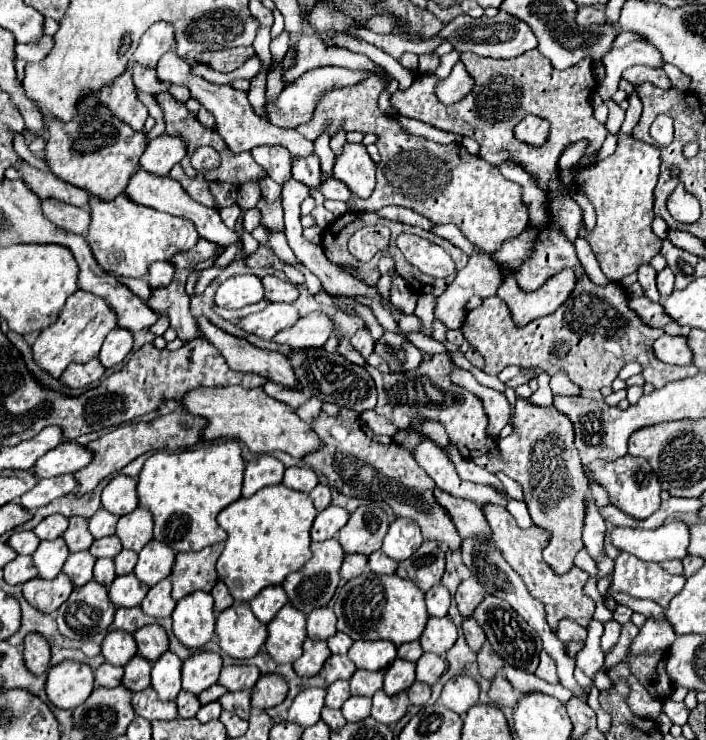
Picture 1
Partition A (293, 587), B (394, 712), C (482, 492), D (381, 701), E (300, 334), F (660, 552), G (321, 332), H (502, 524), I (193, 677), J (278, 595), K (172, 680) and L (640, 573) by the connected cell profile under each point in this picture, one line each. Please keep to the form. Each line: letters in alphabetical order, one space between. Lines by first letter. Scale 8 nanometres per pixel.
A
B D
C
E G
F
H
I
J
K
L

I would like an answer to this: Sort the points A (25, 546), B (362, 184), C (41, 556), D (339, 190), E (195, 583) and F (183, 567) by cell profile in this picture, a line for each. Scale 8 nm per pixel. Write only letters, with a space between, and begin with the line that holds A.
A
B
C
D
E F

